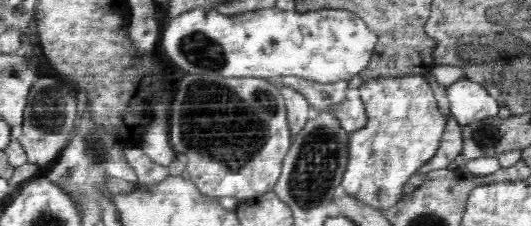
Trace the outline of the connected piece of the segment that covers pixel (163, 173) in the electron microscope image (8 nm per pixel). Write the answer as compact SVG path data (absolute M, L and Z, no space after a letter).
M125 147L123 152L127 163L134 168L138 178L137 183L140 184L140 186L159 184L170 175L168 173L168 167L153 163L153 160L151 160L140 147Z

